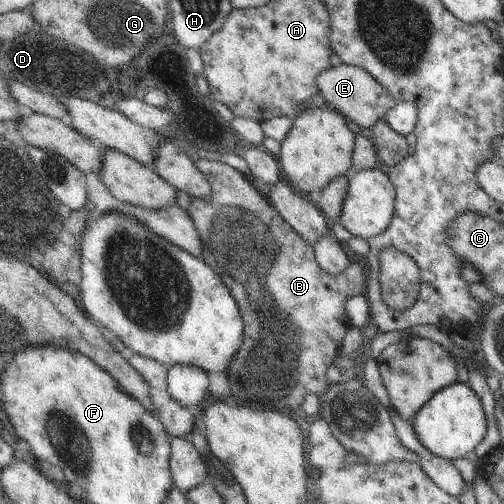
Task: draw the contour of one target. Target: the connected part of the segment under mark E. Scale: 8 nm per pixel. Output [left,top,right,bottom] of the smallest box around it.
[316,64,397,128]

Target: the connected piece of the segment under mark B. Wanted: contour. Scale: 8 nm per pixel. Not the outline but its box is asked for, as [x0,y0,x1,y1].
[187,158,367,410]

